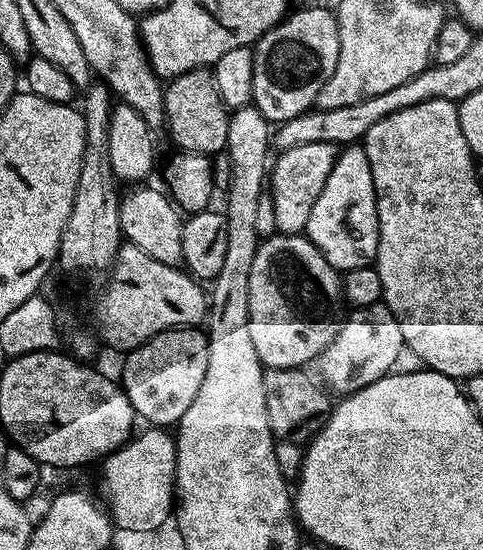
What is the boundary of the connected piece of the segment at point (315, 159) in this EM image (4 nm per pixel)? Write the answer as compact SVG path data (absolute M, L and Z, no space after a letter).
M330 142L304 143L283 150L280 158L271 162L270 196L274 199L274 219L279 232L303 234L307 230L310 207L322 195L337 156L337 146Z

